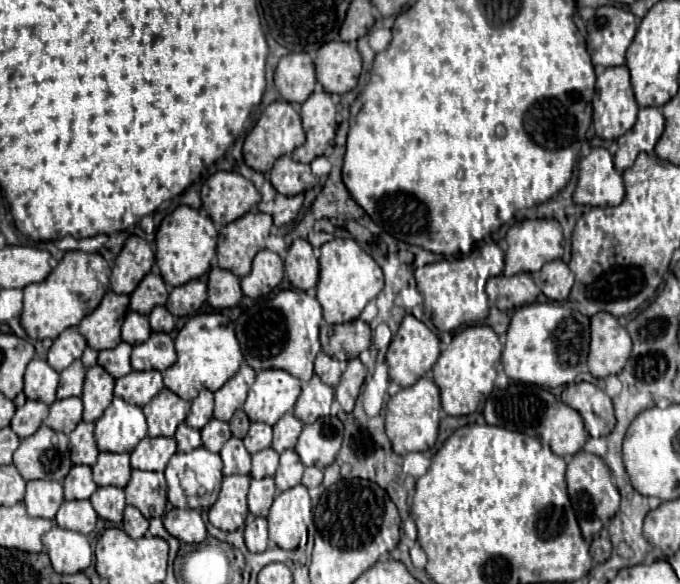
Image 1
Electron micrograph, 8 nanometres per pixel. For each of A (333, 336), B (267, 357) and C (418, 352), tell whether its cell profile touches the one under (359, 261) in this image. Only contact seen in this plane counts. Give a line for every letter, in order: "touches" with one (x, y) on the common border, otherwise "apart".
A: touches (339, 323)
B: touches (321, 306)
C: apart

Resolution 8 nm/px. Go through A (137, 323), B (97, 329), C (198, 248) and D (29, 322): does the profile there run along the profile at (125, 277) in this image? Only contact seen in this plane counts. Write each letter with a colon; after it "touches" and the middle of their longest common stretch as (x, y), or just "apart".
A: apart
B: touches (118, 293)
C: touches (154, 255)
D: touches (109, 277)

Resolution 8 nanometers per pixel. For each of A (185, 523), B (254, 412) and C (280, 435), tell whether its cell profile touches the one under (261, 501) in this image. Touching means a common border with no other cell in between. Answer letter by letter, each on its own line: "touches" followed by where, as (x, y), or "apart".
A: apart
B: apart
C: apart

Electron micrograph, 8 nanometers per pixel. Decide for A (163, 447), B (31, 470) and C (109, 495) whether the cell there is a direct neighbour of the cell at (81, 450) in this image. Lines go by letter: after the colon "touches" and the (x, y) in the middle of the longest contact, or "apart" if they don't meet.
A: apart
B: touches (69, 450)
C: apart

